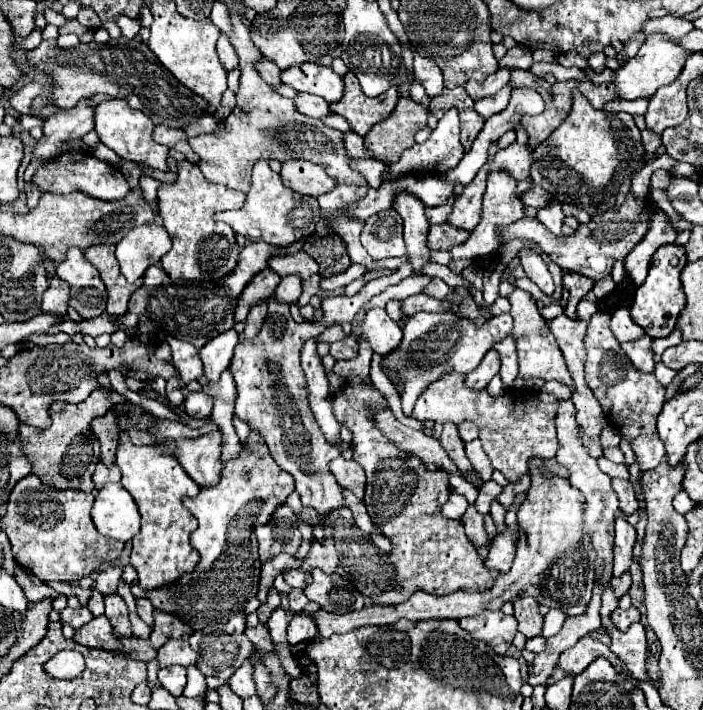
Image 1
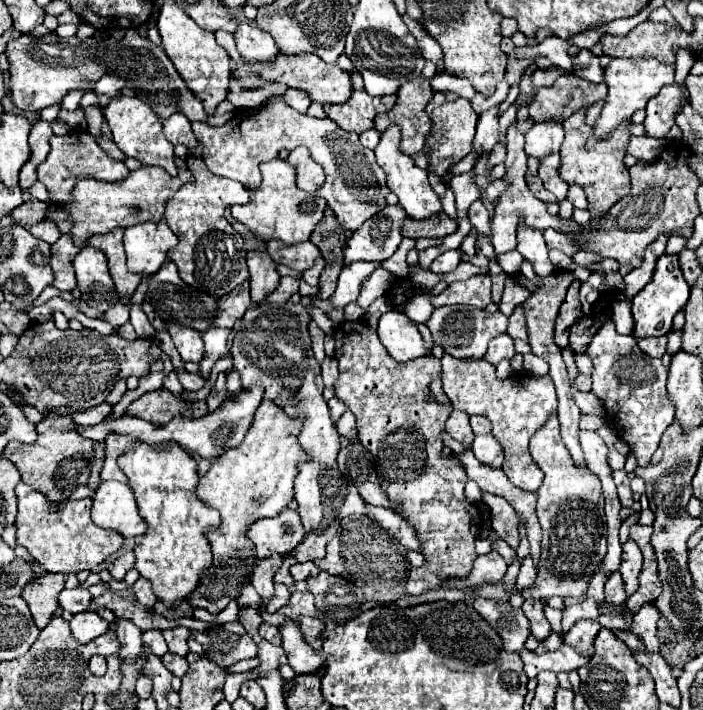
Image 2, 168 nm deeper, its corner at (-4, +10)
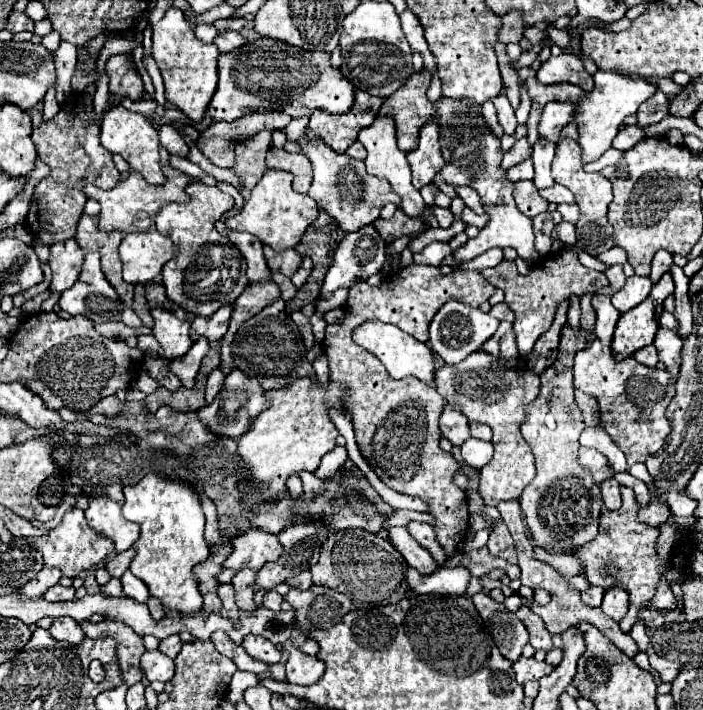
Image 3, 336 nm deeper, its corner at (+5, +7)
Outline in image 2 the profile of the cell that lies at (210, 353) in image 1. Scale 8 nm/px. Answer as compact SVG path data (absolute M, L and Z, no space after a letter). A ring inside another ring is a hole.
M210 328L202 334L204 338L204 358L200 360L200 376L208 378L214 362L226 354L226 338L230 328Z

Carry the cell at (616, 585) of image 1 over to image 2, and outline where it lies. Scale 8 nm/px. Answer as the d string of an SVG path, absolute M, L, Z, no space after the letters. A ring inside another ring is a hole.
M614 572L614 574L606 580L604 596L606 596L606 602L608 602L608 604L614 604L614 606L620 606L620 604L626 602L624 582L622 582L622 576L620 576L618 572Z

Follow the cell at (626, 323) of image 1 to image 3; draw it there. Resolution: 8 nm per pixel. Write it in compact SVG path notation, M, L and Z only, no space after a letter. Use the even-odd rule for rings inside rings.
M597 293L593 295L593 309L597 313L597 323L595 323L595 335L599 337L601 343L607 343L611 345L611 339L613 339L613 331L615 331L615 325L621 317L621 313L613 307L609 295L603 295L603 293Z

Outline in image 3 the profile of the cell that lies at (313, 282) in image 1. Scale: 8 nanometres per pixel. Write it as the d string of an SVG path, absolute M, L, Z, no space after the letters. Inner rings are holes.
M303 257L301 267L299 267L299 269L297 269L297 273L291 277L291 281L293 281L293 285L295 285L295 287L303 287L303 285L305 285L305 281L307 281L307 279L309 279L309 275L311 275L311 267L313 267L311 259L309 259L309 257Z

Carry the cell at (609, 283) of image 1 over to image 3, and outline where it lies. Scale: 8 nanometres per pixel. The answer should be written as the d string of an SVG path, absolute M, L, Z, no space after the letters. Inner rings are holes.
M611 265L611 267L607 267L605 275L607 275L607 279L609 279L609 287L611 287L613 291L617 291L619 287L623 287L623 283L625 283L625 275L623 275L621 265Z

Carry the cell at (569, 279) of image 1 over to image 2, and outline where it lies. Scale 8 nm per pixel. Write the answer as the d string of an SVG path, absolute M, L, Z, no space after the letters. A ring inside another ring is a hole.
M574 280L572 286L568 288L568 294L560 306L560 312L558 312L558 318L556 318L556 334L554 334L554 342L560 346L560 348L566 348L568 346L568 334L570 334L570 326L580 320L582 316L582 306L580 306L580 300L578 300L578 290L580 290L580 282Z

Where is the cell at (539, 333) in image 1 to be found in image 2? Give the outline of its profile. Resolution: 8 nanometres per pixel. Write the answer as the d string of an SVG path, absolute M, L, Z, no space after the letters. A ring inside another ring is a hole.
M518 306L514 310L514 314L508 318L508 334L512 338L520 338L520 340L528 340L528 330L526 330L526 320L524 320L524 312L522 312L522 306Z

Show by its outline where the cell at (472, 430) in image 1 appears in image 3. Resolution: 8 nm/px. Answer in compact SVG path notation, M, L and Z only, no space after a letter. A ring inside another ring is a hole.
M469 423L471 427L471 437L479 437L483 441L491 441L491 429L483 423Z

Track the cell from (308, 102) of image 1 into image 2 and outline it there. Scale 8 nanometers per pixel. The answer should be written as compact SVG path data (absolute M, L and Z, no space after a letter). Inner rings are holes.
M286 90L286 94L280 96L280 100L286 102L296 112L306 112L306 108L310 106L308 96L304 96L304 92L296 92L296 90Z

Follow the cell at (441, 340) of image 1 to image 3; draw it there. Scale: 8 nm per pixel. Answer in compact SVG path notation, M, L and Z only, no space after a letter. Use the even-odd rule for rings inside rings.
M447 301L429 325L429 343L431 349L439 353L447 365L457 365L473 351L479 351L481 345L495 333L497 325L499 321L481 309L473 309L461 301Z

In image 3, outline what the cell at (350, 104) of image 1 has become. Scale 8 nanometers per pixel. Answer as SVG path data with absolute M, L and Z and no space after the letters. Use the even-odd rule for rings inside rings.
M355 91L353 107L343 115L331 115L325 111L313 111L307 131L311 137L321 137L337 153L345 153L355 143L359 131L371 125L381 109L383 99L369 95L367 91Z

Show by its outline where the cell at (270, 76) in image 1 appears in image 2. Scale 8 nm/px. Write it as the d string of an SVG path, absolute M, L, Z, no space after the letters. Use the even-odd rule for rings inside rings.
M240 22L240 28L234 32L236 48L246 62L272 62L278 54L278 48L264 30L248 22Z

